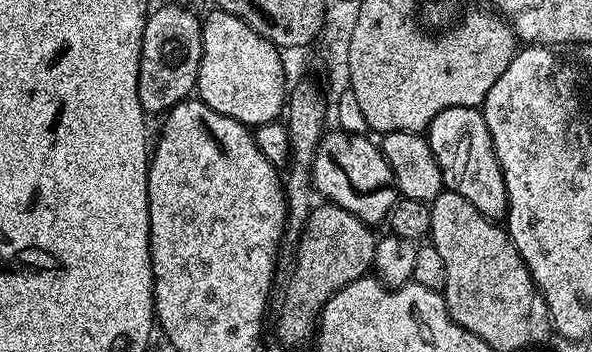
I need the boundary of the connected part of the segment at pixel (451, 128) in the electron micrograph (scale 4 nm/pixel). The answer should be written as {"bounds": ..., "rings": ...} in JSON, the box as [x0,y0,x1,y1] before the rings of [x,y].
{"bounds":[427,108,509,222],"rings":[[[448,108],[430,122],[427,139],[435,162],[439,162],[441,183],[446,189],[471,202],[483,215],[494,222],[501,222],[509,211],[507,190],[503,182],[503,170],[491,142],[491,130],[487,130],[484,111],[475,108]]]}

